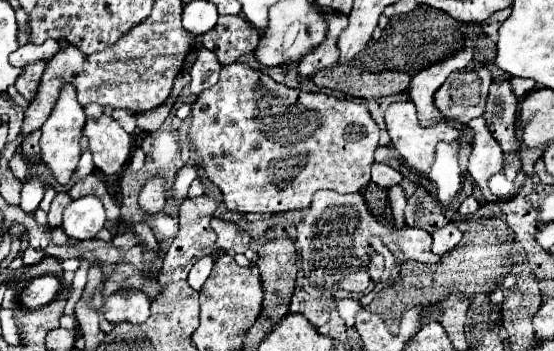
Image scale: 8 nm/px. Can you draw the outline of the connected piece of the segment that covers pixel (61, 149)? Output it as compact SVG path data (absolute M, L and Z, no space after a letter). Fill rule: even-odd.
M64 85L60 89L60 95L56 99L56 107L52 109L52 113L48 115L48 119L42 125L42 139L40 139L40 147L42 147L42 161L52 169L52 175L58 179L60 185L66 185L78 165L78 159L82 155L78 139L82 135L86 123L86 115L82 105L76 99L76 89L72 89L72 85Z

